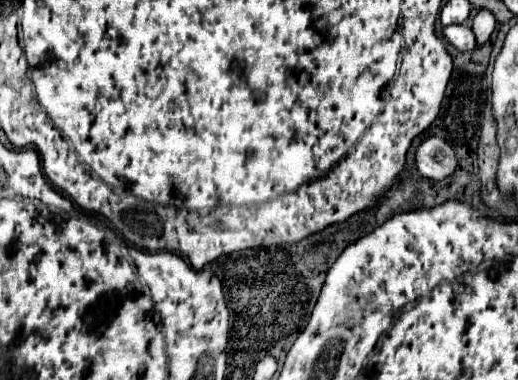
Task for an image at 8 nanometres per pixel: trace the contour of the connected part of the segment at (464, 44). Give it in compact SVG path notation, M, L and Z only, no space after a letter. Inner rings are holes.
M469 24L447 26L447 28L443 30L443 36L445 36L457 50L473 50L473 48L475 48L475 34L471 32Z

